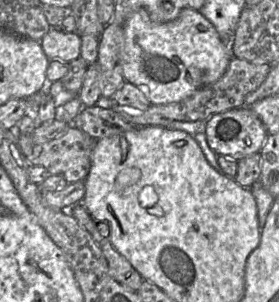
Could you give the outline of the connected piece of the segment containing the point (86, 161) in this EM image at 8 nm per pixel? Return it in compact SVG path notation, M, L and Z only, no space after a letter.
M74 125L60 137L45 143L35 143L32 135L23 135L18 132L18 143L26 159L32 165L45 167L51 175L60 175L68 183L85 180L92 162L92 153L96 139Z

